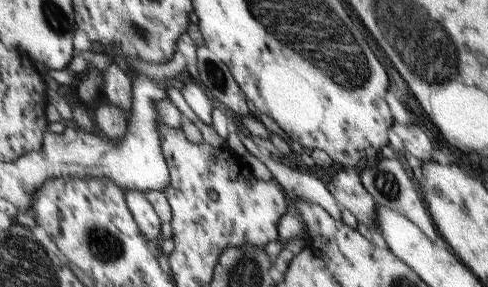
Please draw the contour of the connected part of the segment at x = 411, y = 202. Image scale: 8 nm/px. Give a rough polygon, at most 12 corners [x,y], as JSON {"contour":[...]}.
{"contour":[[395,158],[360,172],[377,207],[400,211],[437,240],[426,204]]}

